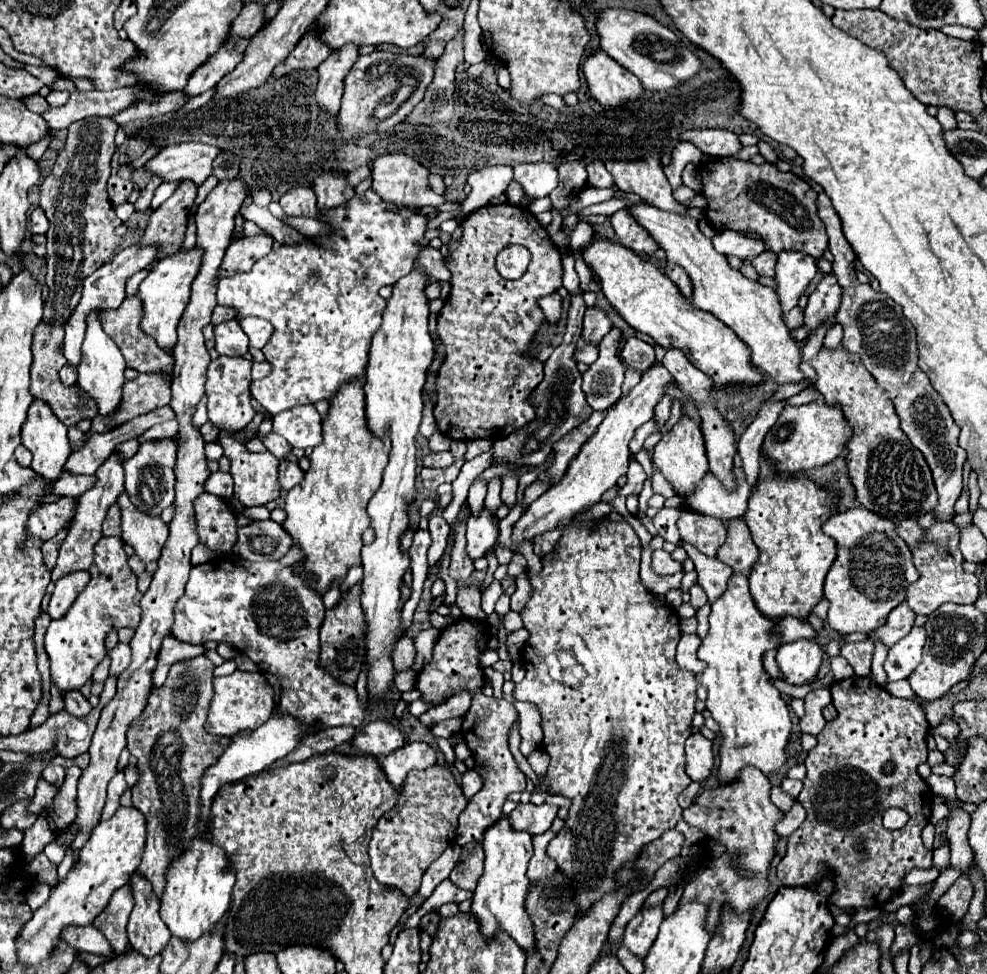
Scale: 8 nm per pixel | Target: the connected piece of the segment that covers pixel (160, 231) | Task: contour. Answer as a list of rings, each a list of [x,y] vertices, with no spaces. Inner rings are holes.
[[[193,180],[179,182],[177,190],[169,200],[165,200],[153,214],[141,236],[141,242],[163,242],[159,258],[175,254],[185,236],[187,212],[191,210],[197,196],[197,184]]]

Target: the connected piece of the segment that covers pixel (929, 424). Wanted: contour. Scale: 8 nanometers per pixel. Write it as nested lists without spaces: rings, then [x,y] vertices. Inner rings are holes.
[[[821,192],[817,198],[819,218],[827,226],[829,234],[829,250],[833,252],[833,276],[843,288],[843,300],[837,314],[837,322],[843,326],[843,348],[851,354],[857,354],[865,368],[873,374],[873,378],[883,386],[901,418],[901,428],[909,436],[911,444],[921,450],[925,456],[933,480],[939,494],[939,504],[935,506],[935,522],[953,522],[955,518],[955,502],[963,490],[963,464],[967,460],[965,450],[959,446],[959,426],[951,418],[943,398],[931,386],[927,374],[917,366],[917,342],[913,324],[903,316],[899,304],[895,304],[887,294],[877,292],[871,284],[861,284],[855,276],[851,260],[855,256],[851,244],[843,236],[841,218],[837,216],[831,198]]]

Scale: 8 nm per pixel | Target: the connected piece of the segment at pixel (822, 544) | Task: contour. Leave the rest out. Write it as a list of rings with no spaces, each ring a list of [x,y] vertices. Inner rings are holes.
[[[763,462],[759,486],[749,496],[749,508],[743,516],[745,524],[751,530],[753,542],[759,548],[759,560],[749,574],[751,596],[757,608],[773,620],[781,620],[783,616],[793,616],[799,620],[807,620],[811,610],[823,598],[823,580],[835,560],[835,540],[823,534],[821,526],[831,516],[829,510],[829,494],[827,490],[819,488],[809,478],[779,478],[775,468],[769,462]]]

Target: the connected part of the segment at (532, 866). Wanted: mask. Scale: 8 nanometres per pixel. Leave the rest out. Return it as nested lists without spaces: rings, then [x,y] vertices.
[[[547,830],[545,834],[539,834],[539,838],[533,840],[533,858],[529,862],[529,872],[527,872],[527,878],[531,884],[537,884],[541,878],[549,878],[555,874],[557,866],[555,866],[555,860],[547,858],[545,854],[545,848],[549,844],[549,840],[555,836],[555,832]]]

